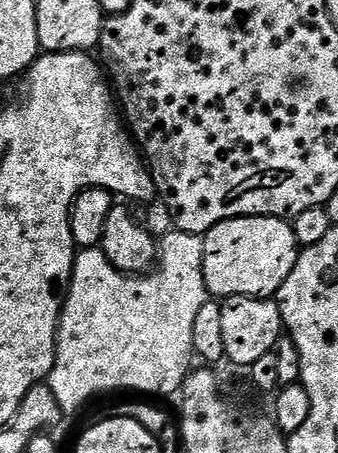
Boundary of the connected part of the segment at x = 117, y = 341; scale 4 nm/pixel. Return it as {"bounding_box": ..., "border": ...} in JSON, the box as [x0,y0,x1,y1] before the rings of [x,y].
{"bounding_box":[46,231,210,414],"border":[[[171,231],[159,237],[158,263],[147,274],[119,272],[100,246],[77,251],[72,281],[68,283],[60,326],[56,330],[56,361],[46,381],[64,414],[78,411],[91,396],[116,392],[119,388],[153,392],[156,396],[168,396],[183,389],[194,361],[194,322],[198,310],[202,310],[210,297],[202,270],[203,235]]]}

